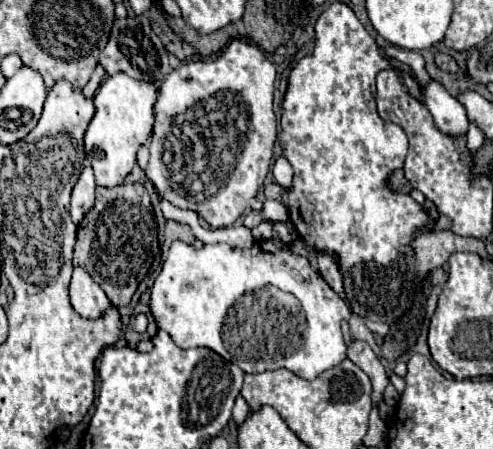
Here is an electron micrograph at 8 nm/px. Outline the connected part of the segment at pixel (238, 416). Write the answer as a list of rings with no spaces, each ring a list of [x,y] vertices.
[[[238,396],[238,398],[236,398],[236,404],[234,404],[234,410],[232,410],[232,420],[234,420],[234,424],[240,426],[244,420],[248,420],[248,416],[250,416],[248,404],[244,402],[242,396]]]

